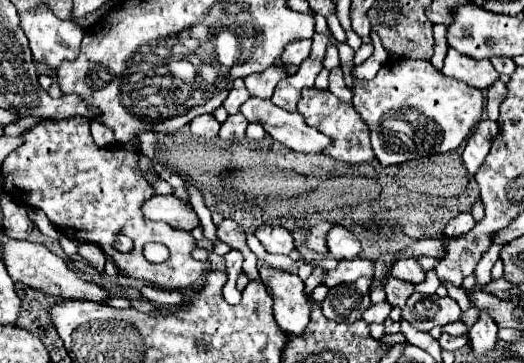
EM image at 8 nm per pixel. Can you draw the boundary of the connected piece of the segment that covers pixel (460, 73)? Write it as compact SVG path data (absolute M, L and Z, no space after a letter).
M455 49L447 51L445 67L441 71L443 71L443 75L465 81L477 89L487 89L499 79L499 73L495 71L495 67L491 65L489 59L477 61L477 59L471 59L467 55L461 55Z

